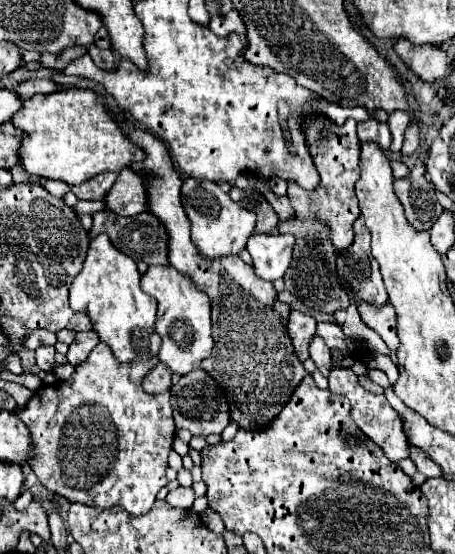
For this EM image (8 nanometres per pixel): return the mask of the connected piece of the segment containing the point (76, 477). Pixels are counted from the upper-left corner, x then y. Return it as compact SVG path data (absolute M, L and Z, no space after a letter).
M99 343L83 365L75 367L71 381L57 381L53 385L43 385L33 393L25 409L19 413L21 421L29 427L33 439L35 457L31 459L31 469L37 479L57 497L71 503L83 503L95 509L111 509L121 505L131 515L147 513L161 487L167 485L167 457L173 449L175 423L171 415L169 395L149 395L143 391L141 381L157 361L115 361L111 349Z

